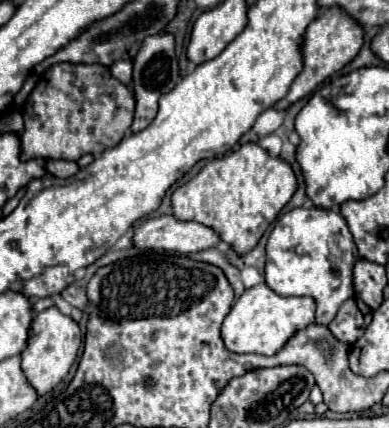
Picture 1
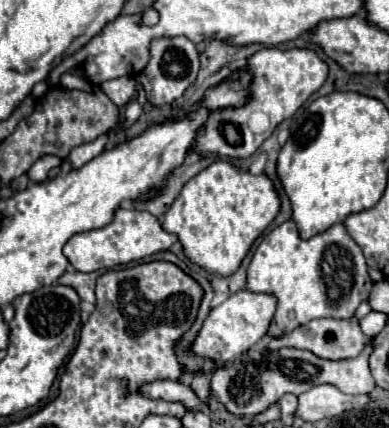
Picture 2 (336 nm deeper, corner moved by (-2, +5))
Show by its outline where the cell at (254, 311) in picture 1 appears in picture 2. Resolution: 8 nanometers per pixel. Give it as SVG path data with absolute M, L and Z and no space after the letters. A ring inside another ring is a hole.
M239 290L231 294L223 304L213 308L209 316L205 318L201 330L197 332L193 344L191 344L191 354L203 358L203 360L213 360L213 362L227 362L243 352L247 352L251 346L255 346L265 334L271 324L271 318L275 314L277 300L271 294L255 294L249 290Z

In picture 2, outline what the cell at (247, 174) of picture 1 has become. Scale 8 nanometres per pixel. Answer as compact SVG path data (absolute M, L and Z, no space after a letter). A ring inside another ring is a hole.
M217 160L183 186L165 214L163 228L179 238L185 256L193 264L211 274L231 276L277 212L279 196L265 174L253 176L225 160Z

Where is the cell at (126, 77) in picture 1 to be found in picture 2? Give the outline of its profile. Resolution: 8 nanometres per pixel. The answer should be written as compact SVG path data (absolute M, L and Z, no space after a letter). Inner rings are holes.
M121 76L121 78L115 78L115 80L107 80L101 84L101 90L117 104L117 106L125 106L133 92L135 92L135 86L137 82L131 78L131 76Z

